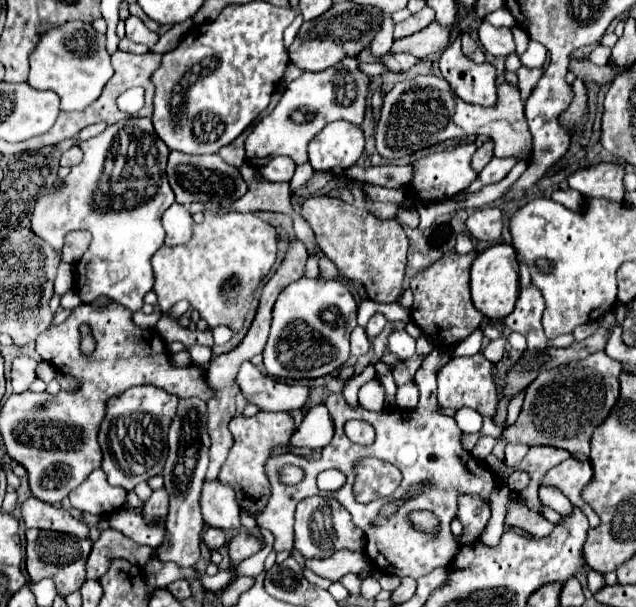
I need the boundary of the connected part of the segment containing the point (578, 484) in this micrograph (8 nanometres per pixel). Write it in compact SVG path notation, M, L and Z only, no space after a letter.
M568 458L568 460L560 462L556 468L550 470L550 472L546 474L546 478L542 480L542 484L552 484L552 486L560 488L574 506L582 508L582 512L584 512L584 514L588 516L588 520L590 520L590 526L594 528L594 526L600 524L600 518L598 518L598 514L582 500L582 490L592 482L592 478L594 478L594 470L592 470L590 464L582 464L582 462L576 462L576 460Z

